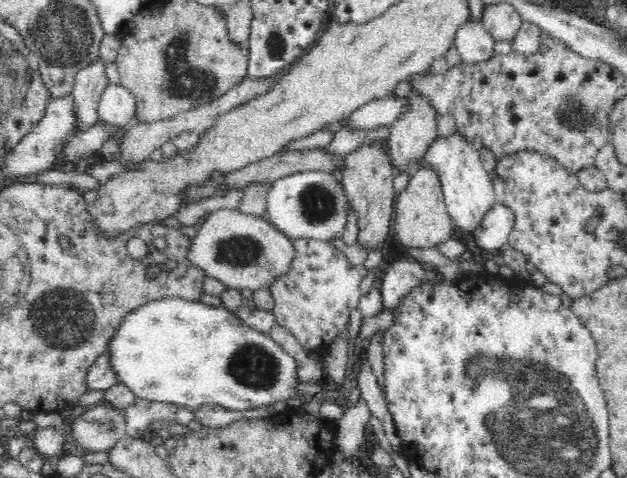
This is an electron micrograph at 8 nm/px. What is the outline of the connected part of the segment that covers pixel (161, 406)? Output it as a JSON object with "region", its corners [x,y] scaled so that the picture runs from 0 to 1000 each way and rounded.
{"region":[[[222,828],[212,847],[206,847],[196,860],[199,862],[201,914],[209,918],[236,914],[238,893],[249,881],[300,887],[308,879],[306,862],[289,845],[263,837],[236,837]]]}

